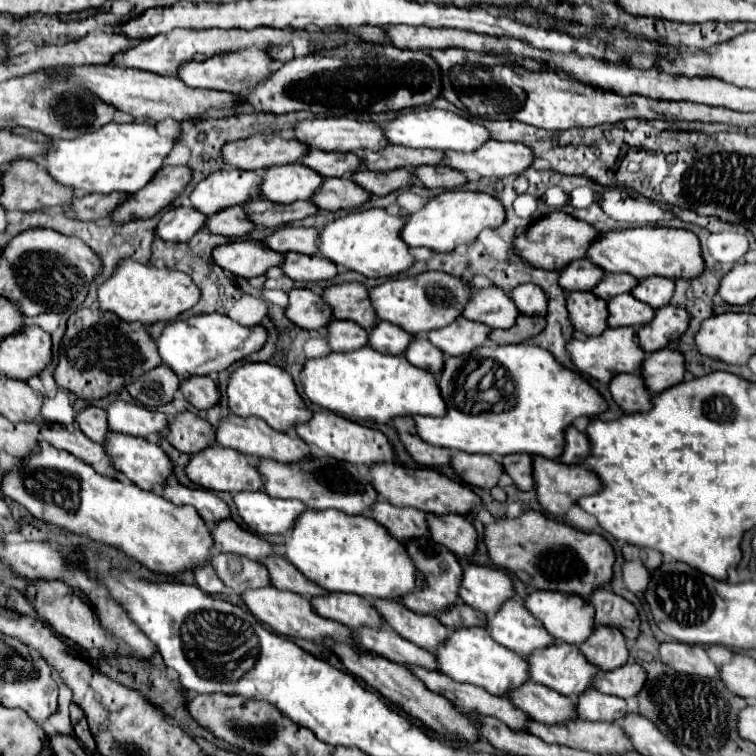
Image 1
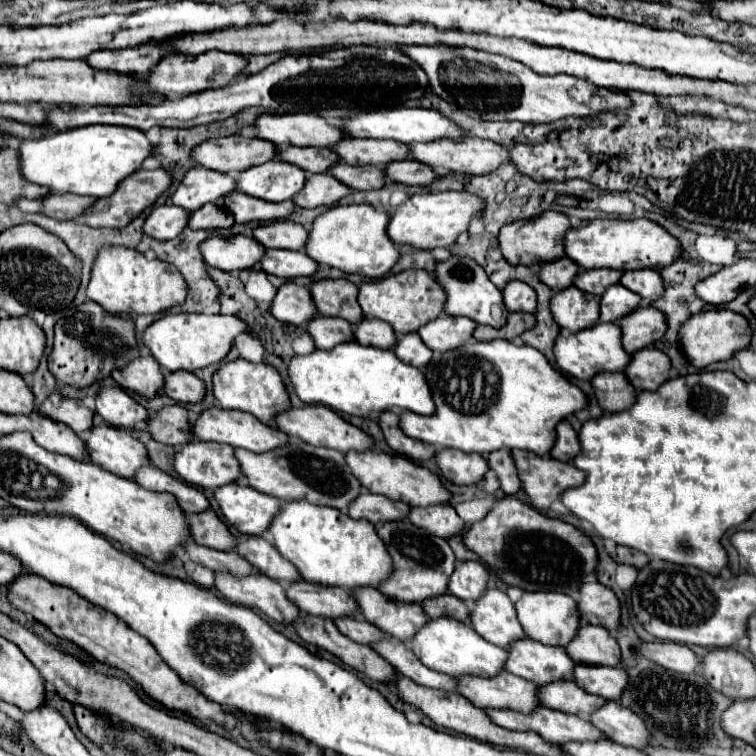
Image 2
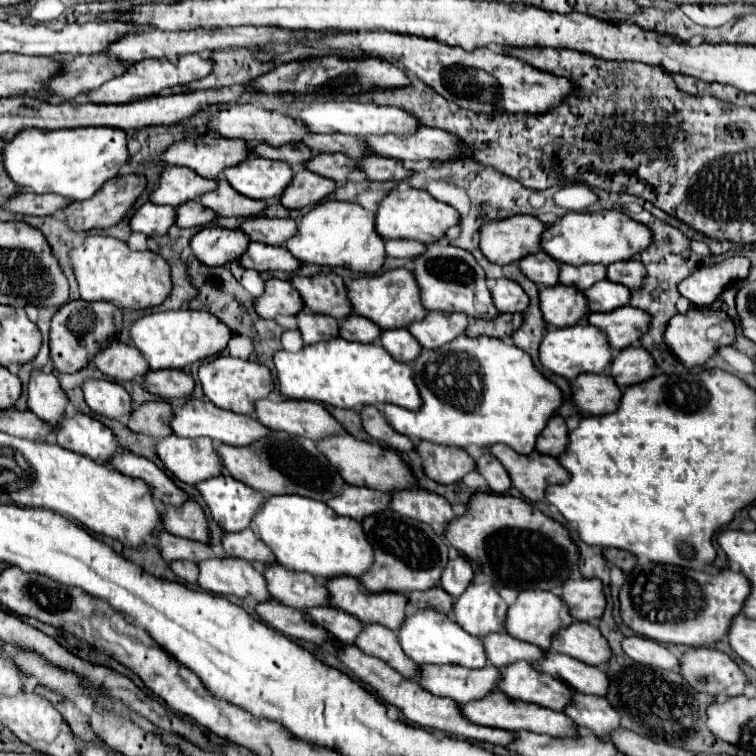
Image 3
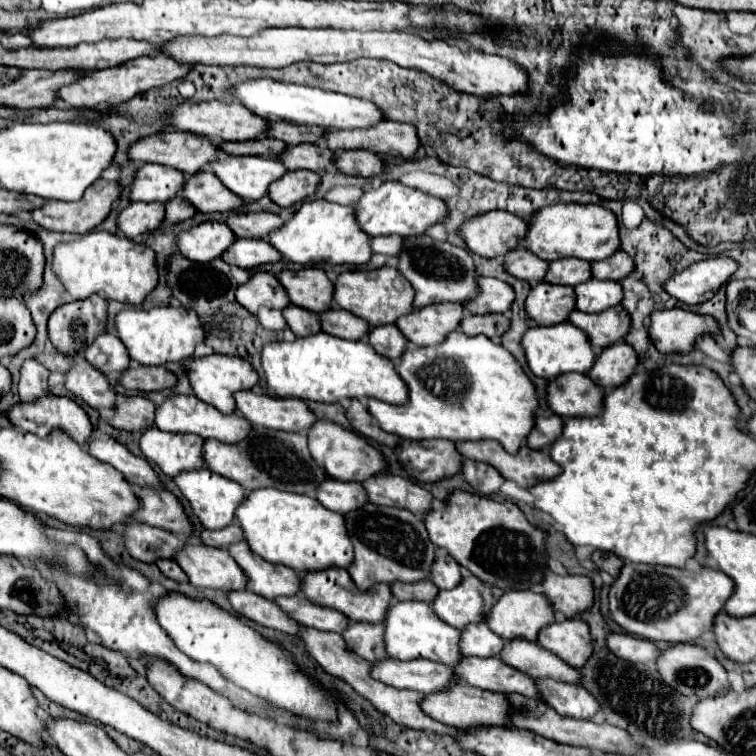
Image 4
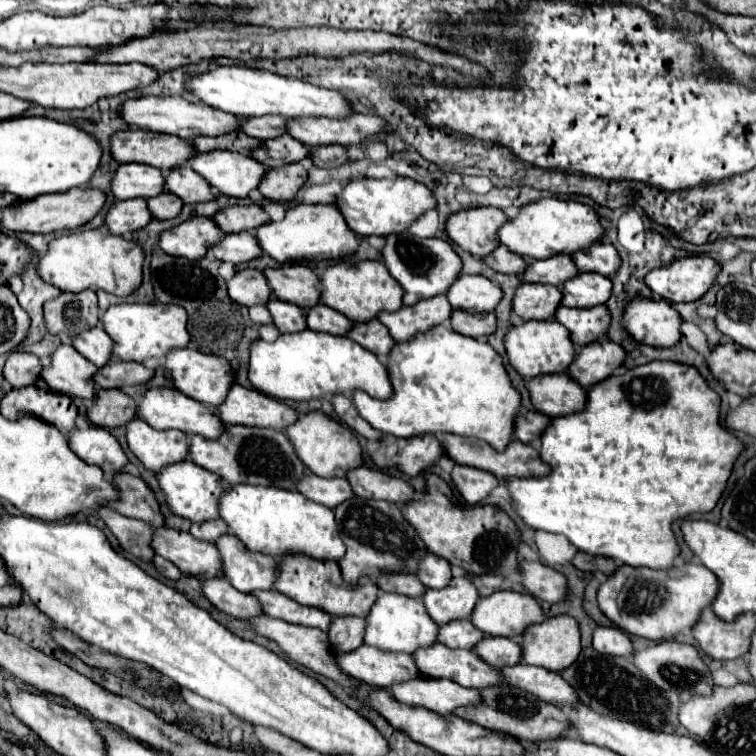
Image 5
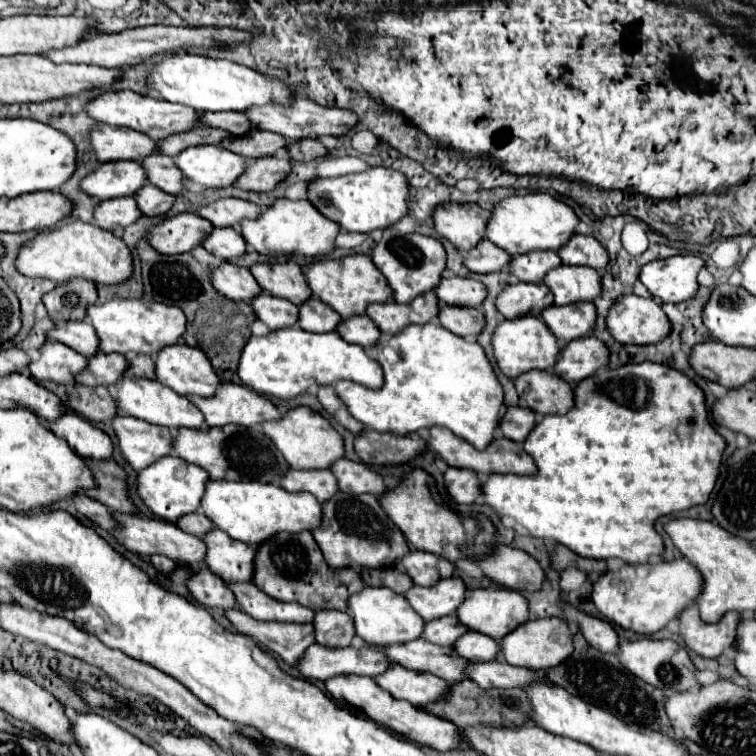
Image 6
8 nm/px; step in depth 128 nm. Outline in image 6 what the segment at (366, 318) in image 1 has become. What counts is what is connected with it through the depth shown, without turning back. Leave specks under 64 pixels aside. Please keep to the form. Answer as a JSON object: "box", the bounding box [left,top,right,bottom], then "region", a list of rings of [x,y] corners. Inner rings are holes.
{"box":[250,262,310,306],"region":[[[296,262],[284,264],[256,264],[250,268],[256,282],[272,296],[286,298],[292,304],[300,306],[304,300],[310,298],[308,282]]]}

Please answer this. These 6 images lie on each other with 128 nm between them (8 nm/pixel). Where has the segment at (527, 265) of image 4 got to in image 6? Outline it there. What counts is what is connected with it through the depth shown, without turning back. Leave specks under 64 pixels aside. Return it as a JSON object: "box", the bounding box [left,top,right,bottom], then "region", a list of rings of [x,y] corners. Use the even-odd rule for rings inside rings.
{"box":[464,240,512,272],"region":[[[482,240],[474,250],[464,254],[464,264],[472,272],[506,270],[508,260],[512,260],[512,256],[508,252],[504,252],[502,248],[498,248],[496,244],[492,244],[490,240]]]}

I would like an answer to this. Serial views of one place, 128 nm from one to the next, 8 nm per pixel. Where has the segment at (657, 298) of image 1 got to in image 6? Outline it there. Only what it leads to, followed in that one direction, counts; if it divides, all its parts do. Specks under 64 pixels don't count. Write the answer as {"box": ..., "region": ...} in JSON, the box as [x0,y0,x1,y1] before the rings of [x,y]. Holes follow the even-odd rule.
{"box":[558,234,608,270],"region":[[[582,234],[572,236],[570,242],[558,250],[558,256],[568,266],[590,266],[594,270],[600,270],[604,264],[608,264],[606,248],[596,238]]]}

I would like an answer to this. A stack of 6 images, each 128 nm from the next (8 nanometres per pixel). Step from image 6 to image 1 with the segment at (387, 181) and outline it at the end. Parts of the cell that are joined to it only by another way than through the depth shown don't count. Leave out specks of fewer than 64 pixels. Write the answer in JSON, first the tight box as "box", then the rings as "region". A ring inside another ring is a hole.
{"box":[402,190,504,252],"region":[[[446,190],[434,196],[420,212],[410,214],[402,238],[408,246],[426,246],[436,252],[452,252],[460,244],[472,244],[486,228],[500,228],[504,224],[504,206],[498,198],[484,192],[470,190]]]}

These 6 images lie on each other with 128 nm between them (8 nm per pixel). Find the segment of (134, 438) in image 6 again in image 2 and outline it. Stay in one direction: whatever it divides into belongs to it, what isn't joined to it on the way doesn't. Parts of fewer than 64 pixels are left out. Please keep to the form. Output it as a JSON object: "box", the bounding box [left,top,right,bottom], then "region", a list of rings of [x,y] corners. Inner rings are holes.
{"box":[174,442,242,488],"region":[[[188,442],[182,446],[180,452],[176,452],[174,458],[174,468],[180,474],[182,480],[186,480],[188,484],[194,486],[202,486],[202,488],[222,488],[224,484],[230,482],[238,482],[242,472],[240,472],[240,464],[234,456],[234,448],[228,444],[218,444],[218,442]]]}

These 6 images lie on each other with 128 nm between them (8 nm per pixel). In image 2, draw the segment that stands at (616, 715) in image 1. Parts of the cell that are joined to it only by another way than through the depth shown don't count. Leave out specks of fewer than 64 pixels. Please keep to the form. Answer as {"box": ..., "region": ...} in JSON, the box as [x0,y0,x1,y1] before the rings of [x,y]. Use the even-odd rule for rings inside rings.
{"box":[540,680,608,716],"region":[[[560,680],[540,686],[540,700],[546,708],[560,710],[566,714],[576,714],[576,716],[588,716],[596,712],[600,704],[608,702],[600,696],[592,696],[584,692],[574,680]]]}

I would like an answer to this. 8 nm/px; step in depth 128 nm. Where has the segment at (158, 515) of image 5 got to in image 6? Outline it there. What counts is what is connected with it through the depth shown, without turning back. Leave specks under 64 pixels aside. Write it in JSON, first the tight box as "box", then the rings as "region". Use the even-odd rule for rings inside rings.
{"box":[84,460,138,512],"region":[[[102,460],[98,464],[92,464],[92,472],[98,486],[96,490],[86,490],[84,494],[102,502],[112,512],[138,512],[128,496],[126,472],[122,466],[118,466],[114,460]]]}

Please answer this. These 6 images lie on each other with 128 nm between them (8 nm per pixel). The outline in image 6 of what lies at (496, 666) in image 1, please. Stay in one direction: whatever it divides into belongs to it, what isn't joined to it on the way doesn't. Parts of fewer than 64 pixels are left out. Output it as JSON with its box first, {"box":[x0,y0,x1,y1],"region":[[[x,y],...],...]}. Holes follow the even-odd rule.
{"box":[348,586,424,646],"region":[[[366,586],[362,592],[350,596],[348,600],[350,616],[356,622],[356,634],[364,638],[372,646],[384,646],[384,644],[404,644],[410,640],[416,640],[424,632],[424,620],[414,612],[414,608],[404,600],[402,594],[392,592],[390,588],[372,588]]]}

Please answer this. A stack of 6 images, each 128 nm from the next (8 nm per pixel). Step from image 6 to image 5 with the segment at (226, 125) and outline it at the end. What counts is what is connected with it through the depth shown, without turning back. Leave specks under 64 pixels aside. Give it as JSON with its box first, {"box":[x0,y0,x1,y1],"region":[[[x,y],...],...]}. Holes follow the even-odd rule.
{"box":[242,116,288,140],"region":[[[250,116],[248,120],[242,120],[242,132],[246,132],[252,138],[270,140],[286,134],[286,122],[288,120],[280,116]]]}

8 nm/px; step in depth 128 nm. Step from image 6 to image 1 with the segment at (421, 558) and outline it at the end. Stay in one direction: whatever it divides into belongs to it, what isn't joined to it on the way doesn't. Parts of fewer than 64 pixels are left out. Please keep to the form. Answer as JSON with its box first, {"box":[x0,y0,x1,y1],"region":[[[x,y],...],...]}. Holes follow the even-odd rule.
{"box":[458,564,514,616],"region":[[[470,564],[464,570],[458,594],[460,600],[470,608],[492,616],[500,610],[500,604],[504,604],[504,600],[514,598],[514,584],[512,578],[500,568]]]}

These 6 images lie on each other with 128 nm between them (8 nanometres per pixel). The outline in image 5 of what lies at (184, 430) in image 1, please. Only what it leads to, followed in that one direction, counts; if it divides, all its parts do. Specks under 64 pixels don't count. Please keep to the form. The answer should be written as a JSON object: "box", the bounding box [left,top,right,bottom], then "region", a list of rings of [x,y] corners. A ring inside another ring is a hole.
{"box":[88,390,136,428],"region":[[[96,390],[94,406],[88,408],[92,424],[102,428],[116,428],[136,418],[136,402],[122,390]]]}

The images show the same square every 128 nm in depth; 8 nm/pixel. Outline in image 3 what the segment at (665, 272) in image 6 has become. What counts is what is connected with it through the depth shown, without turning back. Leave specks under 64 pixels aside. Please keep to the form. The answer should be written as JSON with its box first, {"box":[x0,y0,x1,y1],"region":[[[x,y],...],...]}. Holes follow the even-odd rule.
{"box":[678,256,750,306],"region":[[[730,256],[714,266],[698,268],[678,288],[696,306],[710,306],[734,282],[750,274],[750,260],[744,256]]]}

